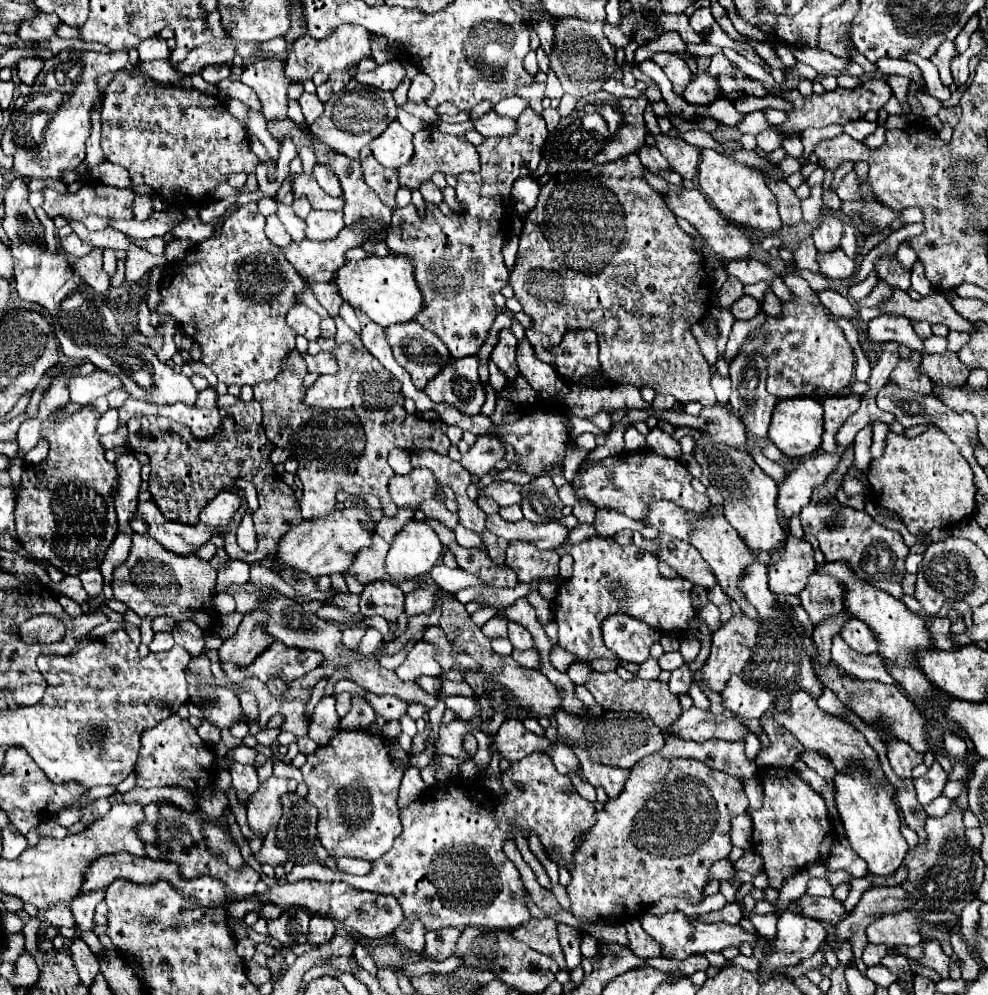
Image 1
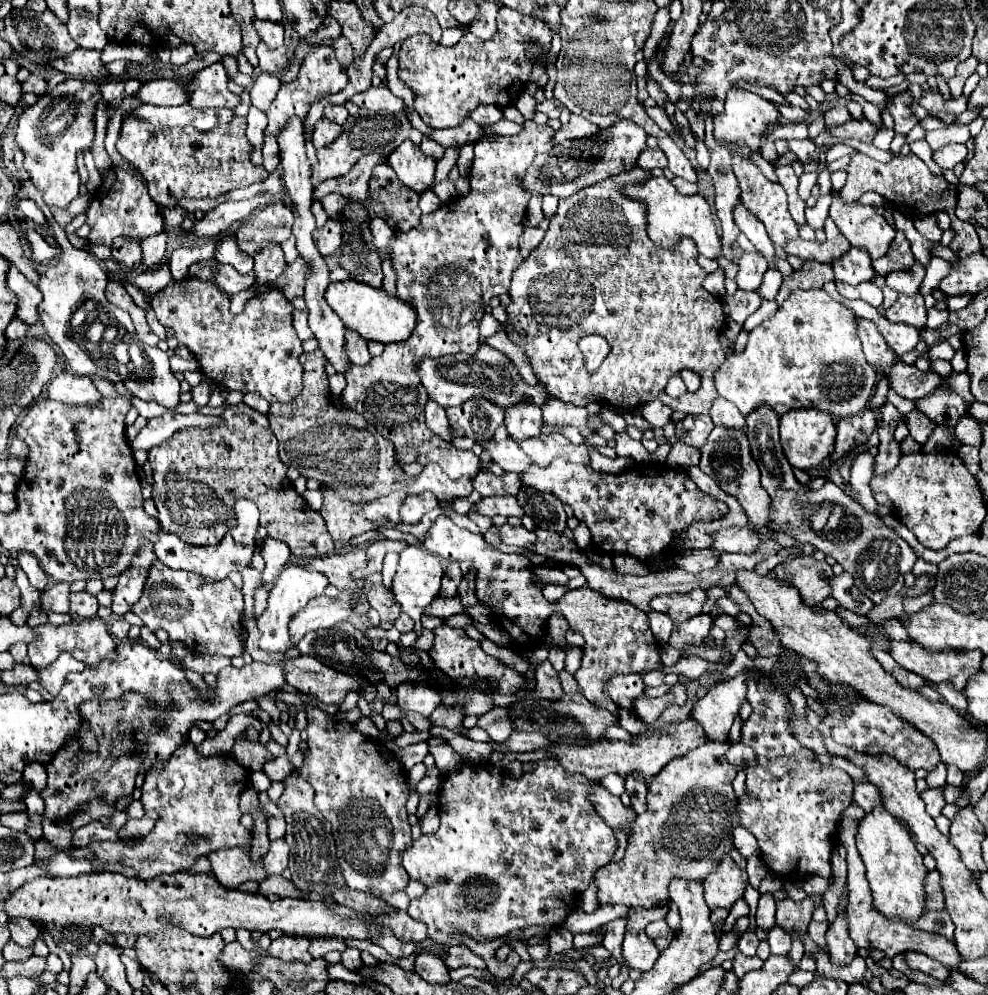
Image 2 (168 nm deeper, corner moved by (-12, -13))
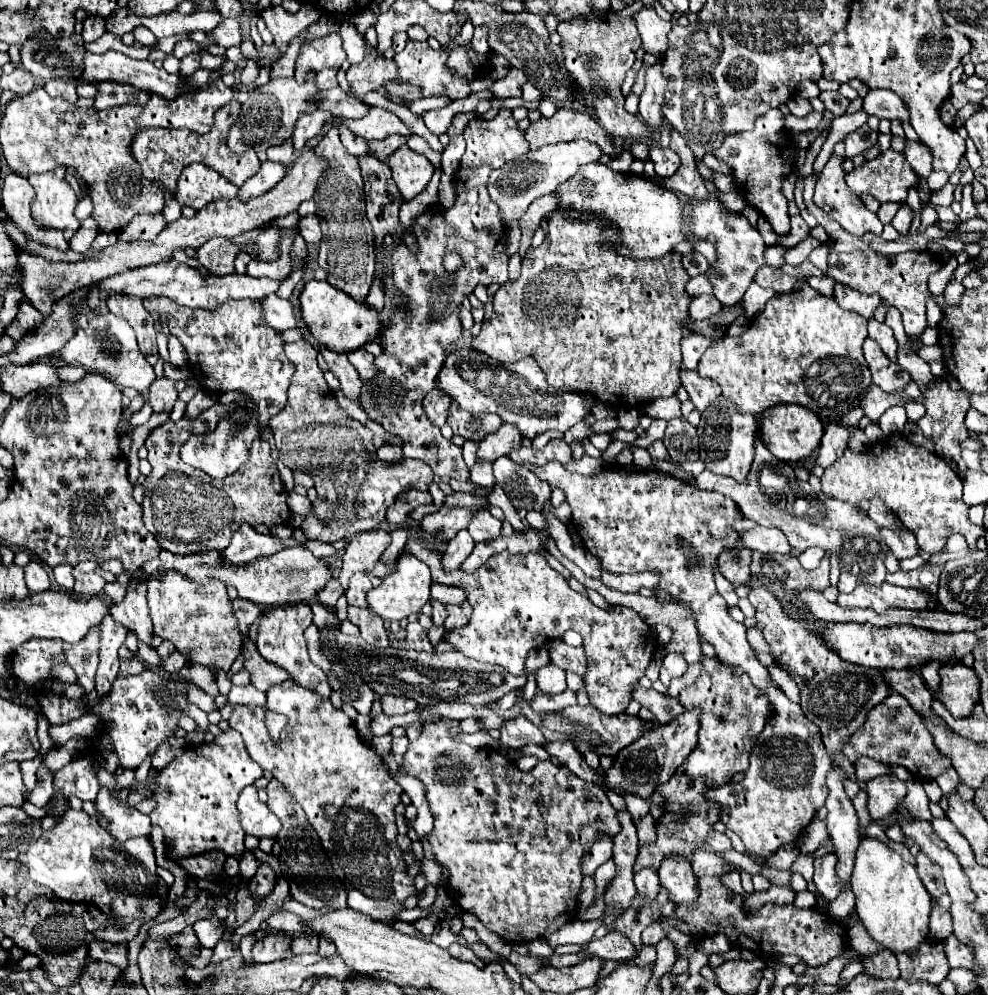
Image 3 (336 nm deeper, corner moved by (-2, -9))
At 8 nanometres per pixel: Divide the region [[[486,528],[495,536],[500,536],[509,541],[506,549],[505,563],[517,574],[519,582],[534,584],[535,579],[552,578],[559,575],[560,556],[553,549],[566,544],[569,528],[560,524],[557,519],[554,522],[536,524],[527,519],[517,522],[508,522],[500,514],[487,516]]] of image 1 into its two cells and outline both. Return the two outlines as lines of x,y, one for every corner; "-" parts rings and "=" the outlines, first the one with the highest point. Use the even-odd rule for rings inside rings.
500,514
487,516
486,528
495,536
500,536
506,541
528,542
538,550
553,550
566,544
569,528
554,522
536,524
527,519
517,522
508,522
=
509,541
508,549
506,549
505,563
517,574
519,582
534,584
535,579
552,578
559,575
560,556
553,550
538,550
536,546
528,542

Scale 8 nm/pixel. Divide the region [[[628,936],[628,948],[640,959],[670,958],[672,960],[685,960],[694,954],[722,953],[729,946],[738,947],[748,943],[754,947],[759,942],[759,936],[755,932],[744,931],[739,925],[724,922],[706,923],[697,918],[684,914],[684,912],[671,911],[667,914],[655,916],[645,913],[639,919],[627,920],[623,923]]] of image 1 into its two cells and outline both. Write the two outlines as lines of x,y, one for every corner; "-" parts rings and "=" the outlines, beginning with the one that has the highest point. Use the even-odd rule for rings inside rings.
671,911
667,914
655,916
645,913
639,918
642,929
655,938
661,946
661,957
672,960
685,960
694,954
722,953
722,950
729,946
738,947
740,944
748,943
754,947
759,942
759,936
755,932
744,931
739,925
724,922
706,923
698,921
697,918
684,914
684,912
=
638,918
627,920
623,925
628,936
628,948
636,957
645,960
661,957
661,946
642,929

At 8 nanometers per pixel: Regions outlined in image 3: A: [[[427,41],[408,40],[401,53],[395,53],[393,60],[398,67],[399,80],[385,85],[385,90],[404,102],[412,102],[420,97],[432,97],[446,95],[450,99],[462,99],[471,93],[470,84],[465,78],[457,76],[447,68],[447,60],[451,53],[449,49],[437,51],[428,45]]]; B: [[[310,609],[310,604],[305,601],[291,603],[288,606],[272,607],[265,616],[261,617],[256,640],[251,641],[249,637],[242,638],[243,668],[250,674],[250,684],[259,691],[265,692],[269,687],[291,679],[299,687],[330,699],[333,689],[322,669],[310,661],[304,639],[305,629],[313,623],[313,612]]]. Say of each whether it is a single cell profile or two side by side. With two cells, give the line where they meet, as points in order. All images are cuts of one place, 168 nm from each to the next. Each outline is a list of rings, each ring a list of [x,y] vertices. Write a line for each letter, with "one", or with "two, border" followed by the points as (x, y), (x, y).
A: one
B: two, border (255, 641), (257, 651), (269, 662), (279, 666), (290, 678)

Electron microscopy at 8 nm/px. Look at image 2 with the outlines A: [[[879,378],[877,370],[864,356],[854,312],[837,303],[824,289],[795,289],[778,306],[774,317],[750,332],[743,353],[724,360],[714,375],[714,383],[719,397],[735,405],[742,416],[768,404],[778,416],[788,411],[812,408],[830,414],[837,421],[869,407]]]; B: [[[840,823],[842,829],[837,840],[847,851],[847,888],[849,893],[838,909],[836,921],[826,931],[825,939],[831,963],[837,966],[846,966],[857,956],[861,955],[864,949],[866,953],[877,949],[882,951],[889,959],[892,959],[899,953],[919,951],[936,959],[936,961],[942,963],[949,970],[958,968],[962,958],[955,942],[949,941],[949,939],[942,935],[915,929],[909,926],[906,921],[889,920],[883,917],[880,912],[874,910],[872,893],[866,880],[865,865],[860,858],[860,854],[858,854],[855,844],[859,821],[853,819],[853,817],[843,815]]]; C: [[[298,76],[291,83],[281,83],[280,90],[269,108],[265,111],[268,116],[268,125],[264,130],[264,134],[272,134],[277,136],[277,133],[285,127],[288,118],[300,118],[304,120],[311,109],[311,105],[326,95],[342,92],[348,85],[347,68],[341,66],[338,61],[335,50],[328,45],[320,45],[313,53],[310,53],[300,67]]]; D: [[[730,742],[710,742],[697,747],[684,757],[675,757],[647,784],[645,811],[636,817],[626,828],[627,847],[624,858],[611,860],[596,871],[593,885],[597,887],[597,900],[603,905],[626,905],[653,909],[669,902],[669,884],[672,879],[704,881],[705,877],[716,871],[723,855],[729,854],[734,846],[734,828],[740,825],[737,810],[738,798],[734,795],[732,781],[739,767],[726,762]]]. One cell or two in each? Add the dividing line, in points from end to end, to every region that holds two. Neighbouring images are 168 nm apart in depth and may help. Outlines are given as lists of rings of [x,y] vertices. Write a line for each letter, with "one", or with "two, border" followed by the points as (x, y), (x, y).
A: one
B: two, border (845, 898), (844, 918), (846, 920), (847, 933), (861, 951)
C: one
D: one

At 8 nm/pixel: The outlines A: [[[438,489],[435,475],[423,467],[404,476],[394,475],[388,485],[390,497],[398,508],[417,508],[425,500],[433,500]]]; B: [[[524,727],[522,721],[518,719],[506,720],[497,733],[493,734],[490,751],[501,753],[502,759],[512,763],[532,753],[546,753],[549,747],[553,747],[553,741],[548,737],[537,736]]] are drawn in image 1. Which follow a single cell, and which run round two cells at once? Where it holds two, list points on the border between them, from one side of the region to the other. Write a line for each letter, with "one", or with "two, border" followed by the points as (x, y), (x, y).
A: one
B: one

